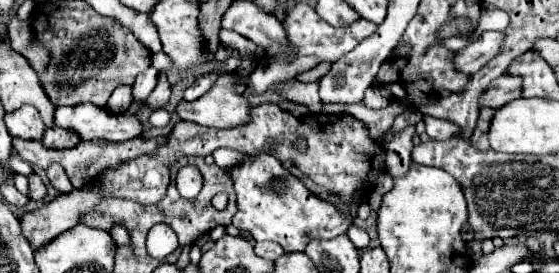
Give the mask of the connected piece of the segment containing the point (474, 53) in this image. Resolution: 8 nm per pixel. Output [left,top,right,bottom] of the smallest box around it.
[451,31,503,75]

